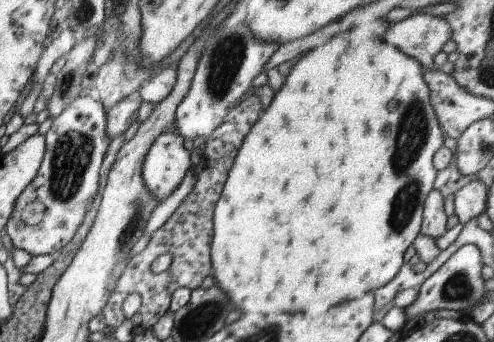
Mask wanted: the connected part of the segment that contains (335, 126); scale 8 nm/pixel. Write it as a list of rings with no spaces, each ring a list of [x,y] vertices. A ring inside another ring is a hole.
[[[386,17],[362,22],[334,38],[324,42],[324,46],[306,52],[286,77],[284,86],[276,92],[272,103],[263,110],[258,121],[243,141],[234,165],[227,175],[220,199],[213,213],[213,238],[210,248],[211,274],[222,293],[228,294],[234,310],[240,310],[246,319],[248,312],[256,312],[256,317],[266,314],[302,313],[312,302],[318,284],[330,292],[330,302],[337,306],[342,301],[360,299],[363,294],[375,293],[388,285],[404,264],[404,254],[416,236],[421,234],[423,205],[433,190],[437,176],[433,166],[434,154],[444,146],[443,131],[439,128],[431,101],[429,89],[423,80],[423,68],[414,58],[403,54],[398,48],[383,40],[383,33],[391,24]]]

